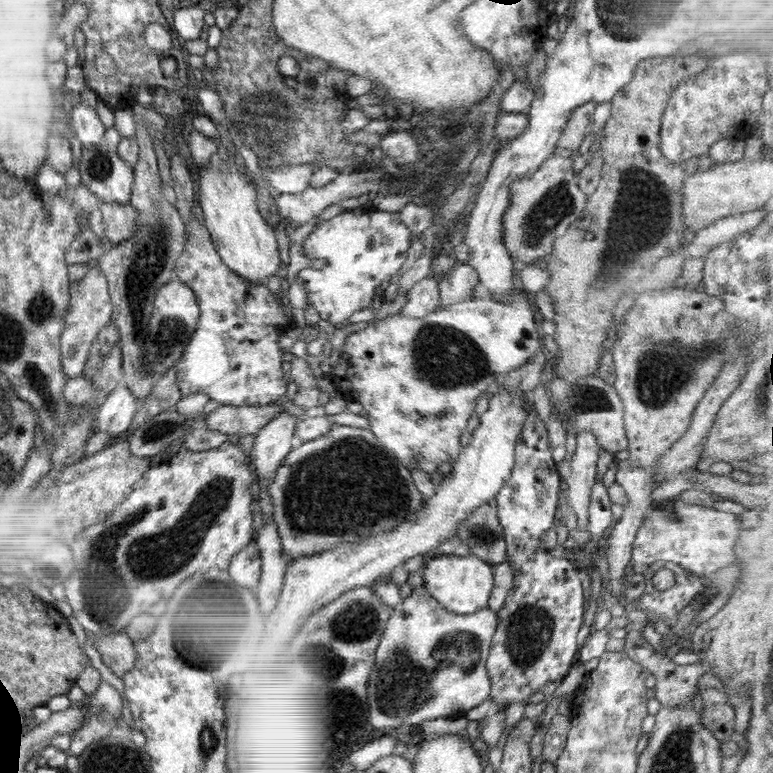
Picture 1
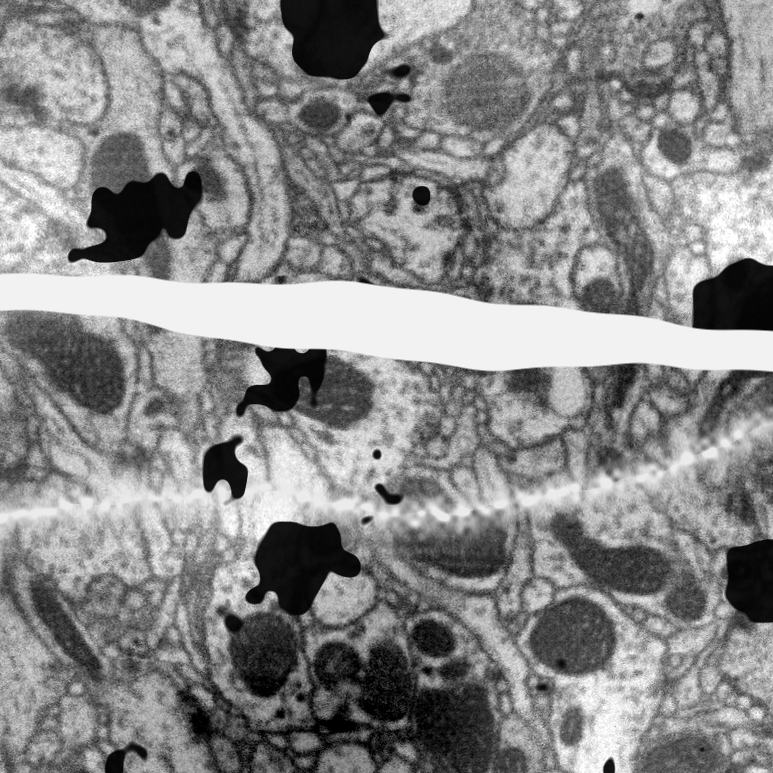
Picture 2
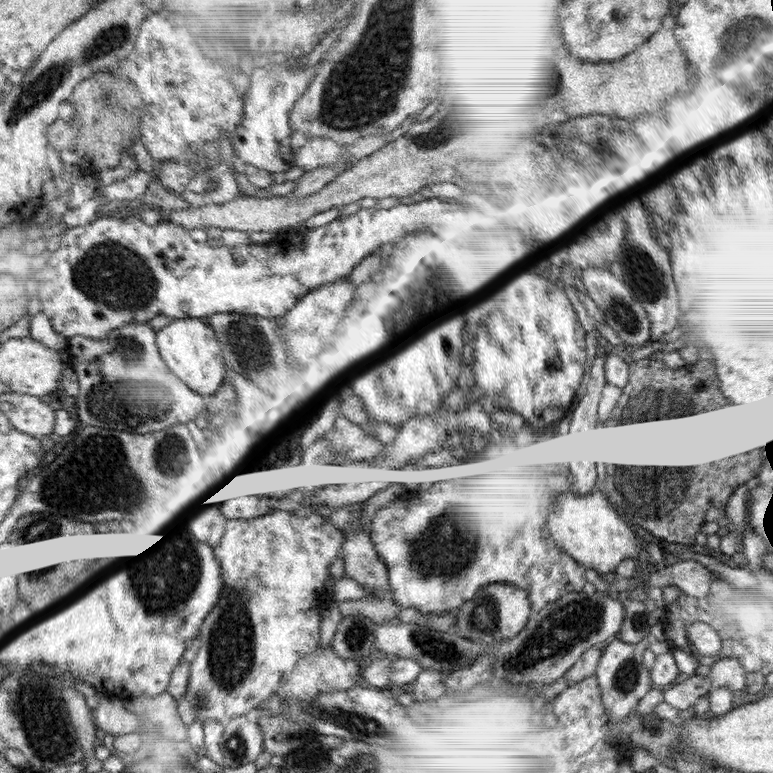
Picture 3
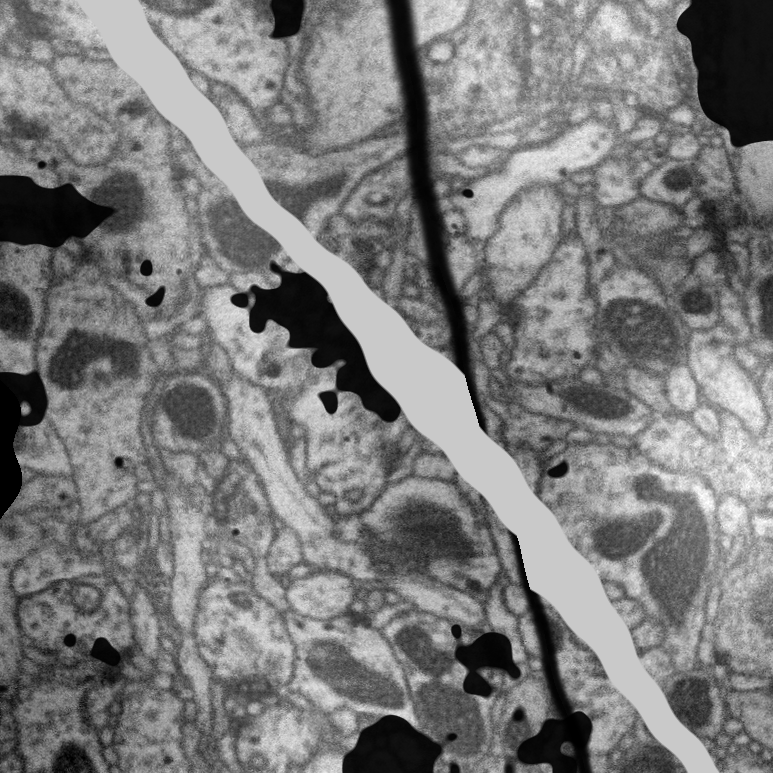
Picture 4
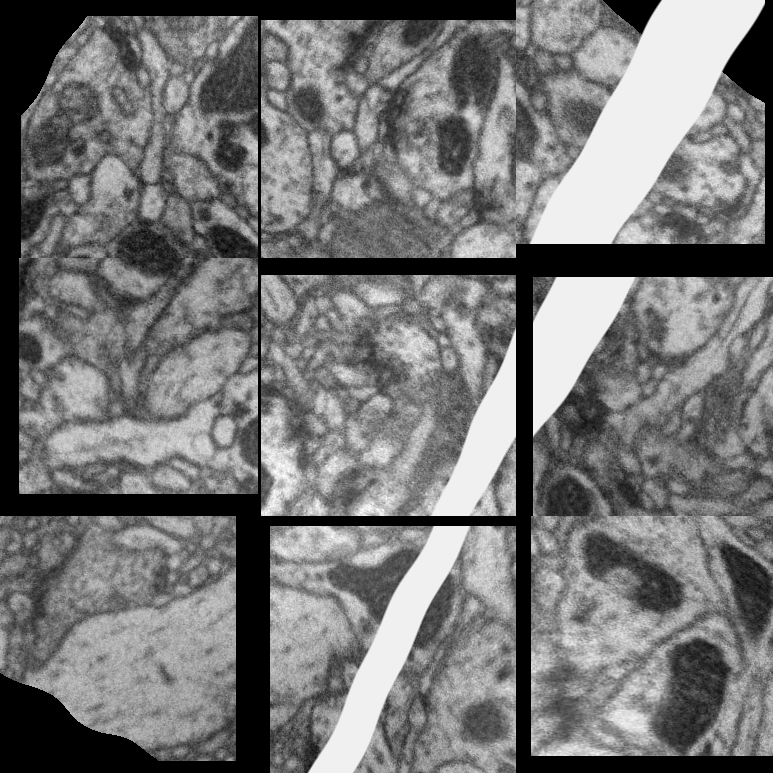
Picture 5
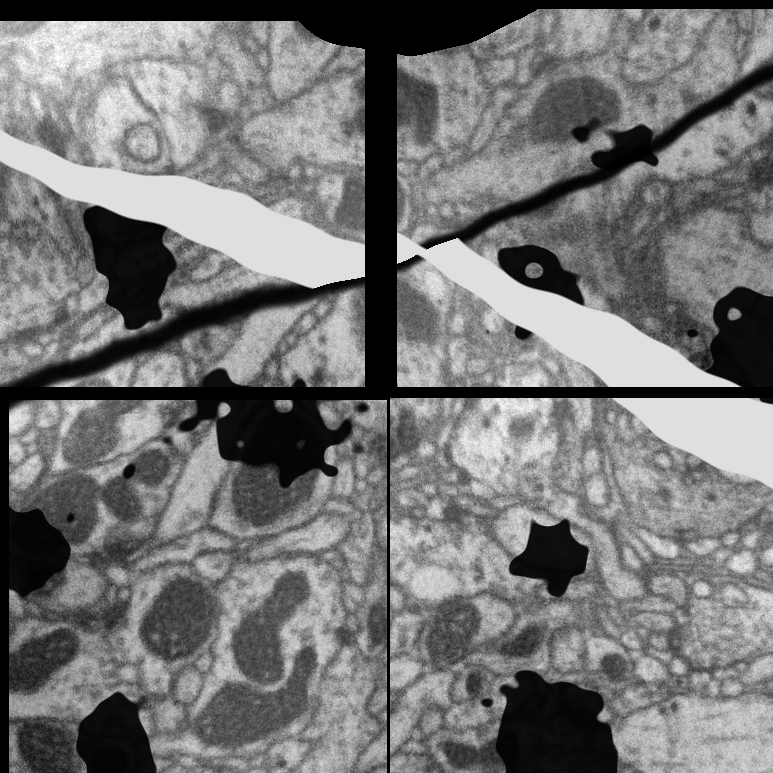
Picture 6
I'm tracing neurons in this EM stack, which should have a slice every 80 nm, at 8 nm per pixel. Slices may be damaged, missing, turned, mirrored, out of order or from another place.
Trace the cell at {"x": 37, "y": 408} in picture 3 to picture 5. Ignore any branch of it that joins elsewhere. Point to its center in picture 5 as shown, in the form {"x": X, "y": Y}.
{"x": 558, "y": 19}

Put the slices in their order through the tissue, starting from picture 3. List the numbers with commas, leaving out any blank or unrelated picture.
3, 2, 1, 6, 4, 5

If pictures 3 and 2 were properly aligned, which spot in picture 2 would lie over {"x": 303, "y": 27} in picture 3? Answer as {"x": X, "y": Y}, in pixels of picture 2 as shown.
{"x": 7, "y": 412}

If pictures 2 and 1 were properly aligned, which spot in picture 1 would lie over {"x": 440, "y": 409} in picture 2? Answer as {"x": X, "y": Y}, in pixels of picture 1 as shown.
{"x": 329, "y": 371}

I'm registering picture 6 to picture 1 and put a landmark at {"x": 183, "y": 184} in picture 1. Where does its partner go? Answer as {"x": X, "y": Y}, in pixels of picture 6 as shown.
{"x": 599, "y": 588}

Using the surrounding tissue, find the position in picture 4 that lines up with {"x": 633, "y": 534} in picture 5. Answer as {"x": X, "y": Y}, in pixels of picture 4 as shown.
{"x": 115, "y": 406}

